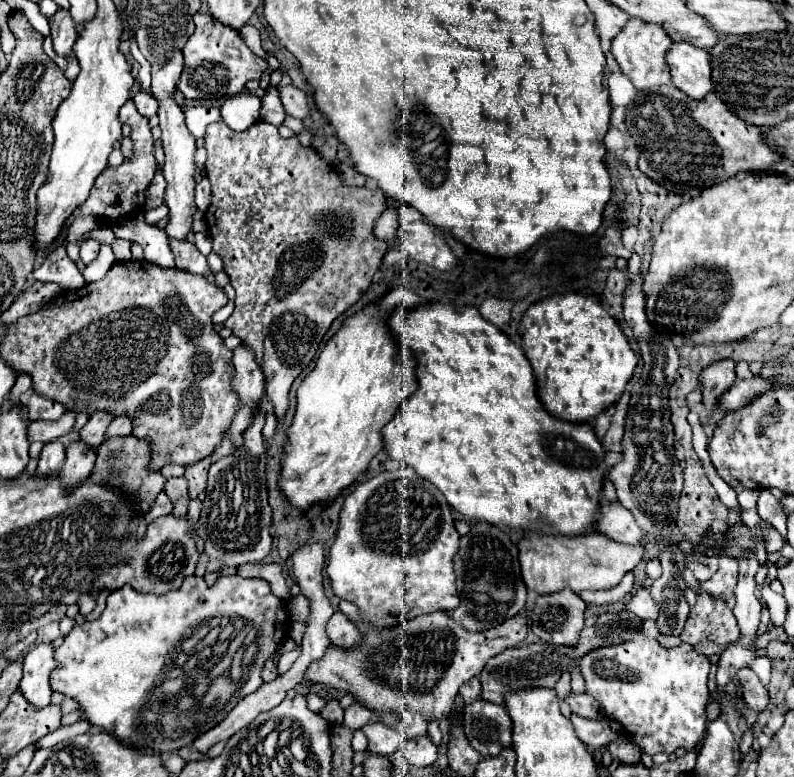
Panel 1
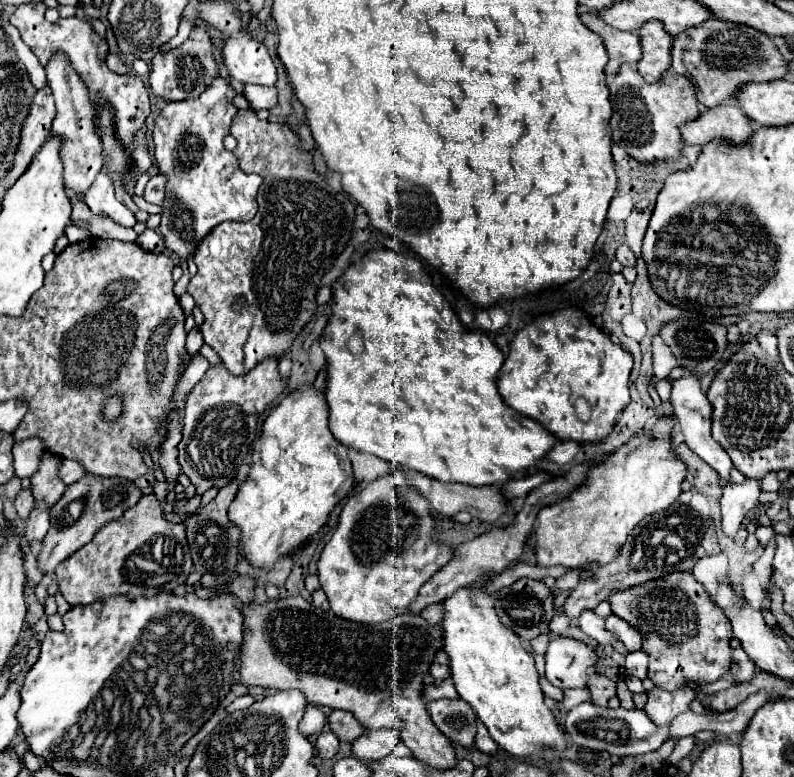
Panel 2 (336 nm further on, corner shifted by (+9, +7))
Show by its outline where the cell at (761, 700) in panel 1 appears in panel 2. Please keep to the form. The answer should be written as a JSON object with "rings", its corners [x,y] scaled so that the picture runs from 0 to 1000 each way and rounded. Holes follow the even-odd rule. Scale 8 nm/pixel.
{"rings":[[[845,736],[840,741],[800,752],[790,759],[772,762],[767,767],[770,788],[795,803],[805,816],[807,816],[807,837],[815,839],[817,844],[817,873],[825,878],[830,885],[850,888],[863,880],[863,875],[875,875],[878,880],[893,880],[901,878],[916,865],[916,855],[921,855],[921,831],[918,824],[921,819],[921,806],[916,803],[916,793],[895,777],[895,770],[885,752],[880,752],[873,739],[868,736]]]}

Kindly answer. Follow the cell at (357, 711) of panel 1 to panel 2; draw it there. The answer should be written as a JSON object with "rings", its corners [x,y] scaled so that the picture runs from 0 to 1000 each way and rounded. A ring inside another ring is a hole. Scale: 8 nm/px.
{"rings":[[[404,942],[399,950],[399,973],[407,978],[417,978],[427,965],[427,950],[419,942]]]}

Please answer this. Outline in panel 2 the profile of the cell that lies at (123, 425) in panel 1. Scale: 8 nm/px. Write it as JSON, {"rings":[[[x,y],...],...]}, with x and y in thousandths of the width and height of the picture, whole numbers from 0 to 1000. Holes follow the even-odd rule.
{"rings":[[[77,592],[74,595],[74,613],[77,613],[77,620],[87,625],[87,623],[97,620],[102,613],[107,613],[107,605],[94,592]]]}

